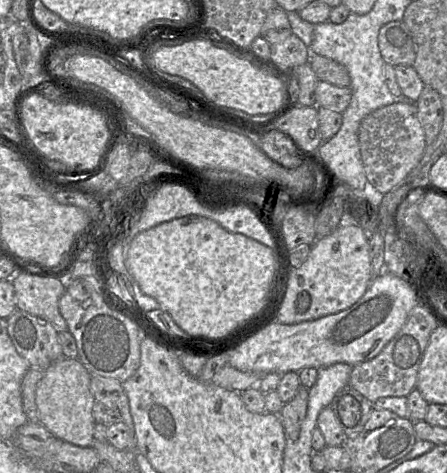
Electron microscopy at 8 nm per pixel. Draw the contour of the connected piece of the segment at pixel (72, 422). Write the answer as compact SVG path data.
M62 357L44 372L36 390L39 422L56 438L80 447L92 447L95 398L90 389L91 374L79 359Z

